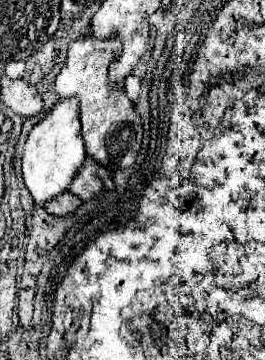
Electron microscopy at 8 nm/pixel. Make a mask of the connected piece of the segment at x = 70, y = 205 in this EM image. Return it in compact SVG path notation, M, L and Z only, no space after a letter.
M63 193L61 197L55 197L53 201L49 201L49 205L45 205L45 209L55 215L55 217L67 217L71 213L75 213L75 209L81 205L81 199L71 195L71 193Z

